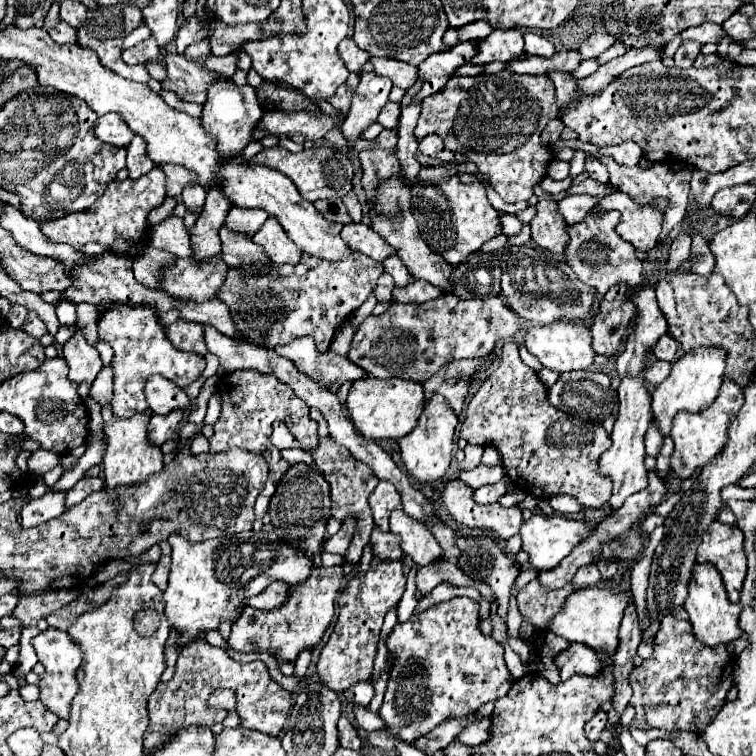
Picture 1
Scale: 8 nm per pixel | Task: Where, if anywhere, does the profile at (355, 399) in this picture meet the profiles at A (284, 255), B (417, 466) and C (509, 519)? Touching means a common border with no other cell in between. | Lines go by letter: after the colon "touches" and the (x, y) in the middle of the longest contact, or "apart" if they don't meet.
A: apart
B: touches (415, 425)
C: apart

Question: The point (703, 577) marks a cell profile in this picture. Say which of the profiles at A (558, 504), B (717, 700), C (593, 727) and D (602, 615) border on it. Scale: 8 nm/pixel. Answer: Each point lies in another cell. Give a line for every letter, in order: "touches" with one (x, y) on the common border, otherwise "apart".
A: apart
B: touches (701, 641)
C: apart
D: apart

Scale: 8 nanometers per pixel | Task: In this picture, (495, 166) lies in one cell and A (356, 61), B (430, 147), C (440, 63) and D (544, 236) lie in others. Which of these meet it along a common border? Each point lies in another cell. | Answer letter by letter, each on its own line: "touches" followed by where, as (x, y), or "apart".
A: apart
B: touches (441, 140)
C: touches (438, 90)
D: touches (534, 186)

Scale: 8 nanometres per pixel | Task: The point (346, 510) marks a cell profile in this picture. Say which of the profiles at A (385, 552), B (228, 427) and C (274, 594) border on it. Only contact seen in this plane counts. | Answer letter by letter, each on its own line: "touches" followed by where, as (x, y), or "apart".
A: touches (370, 534)
B: touches (314, 446)
C: apart

